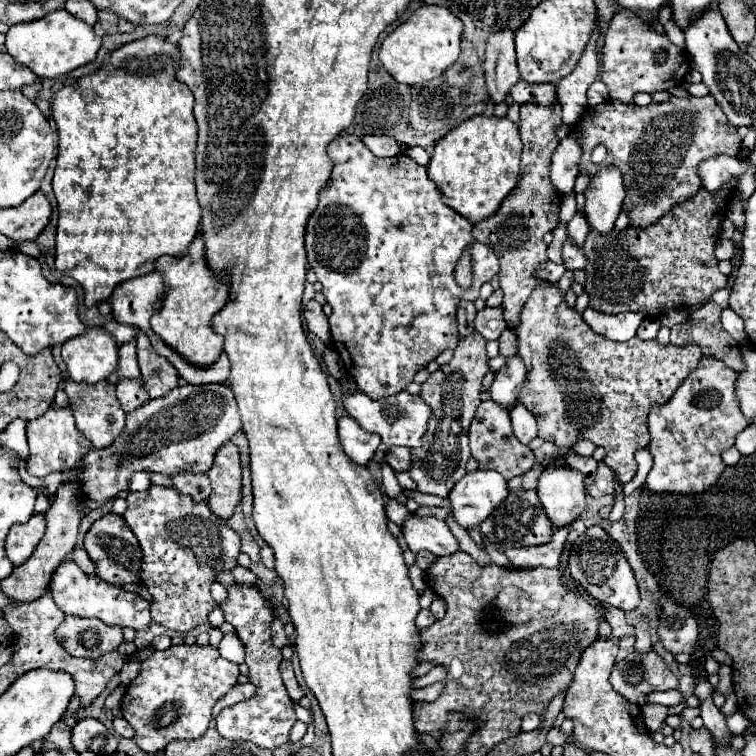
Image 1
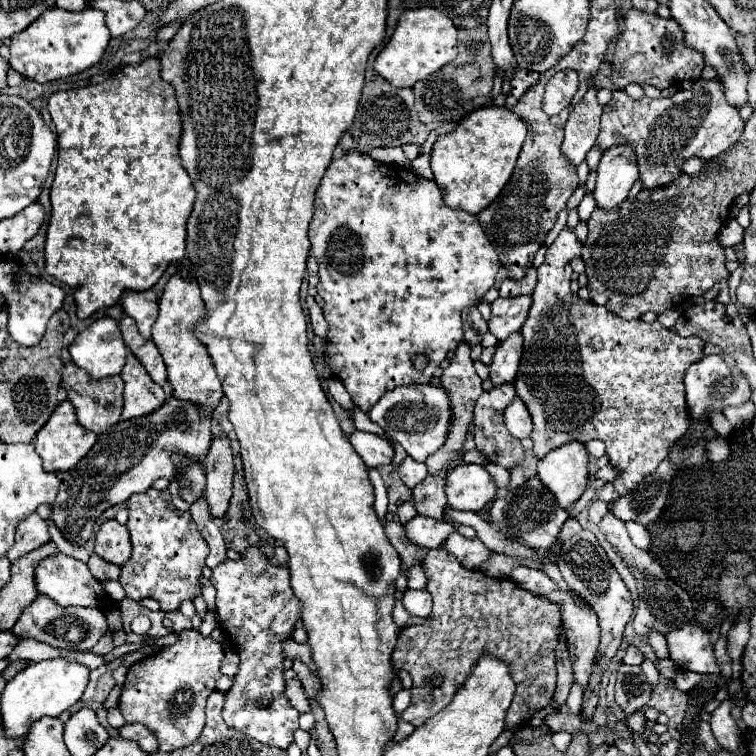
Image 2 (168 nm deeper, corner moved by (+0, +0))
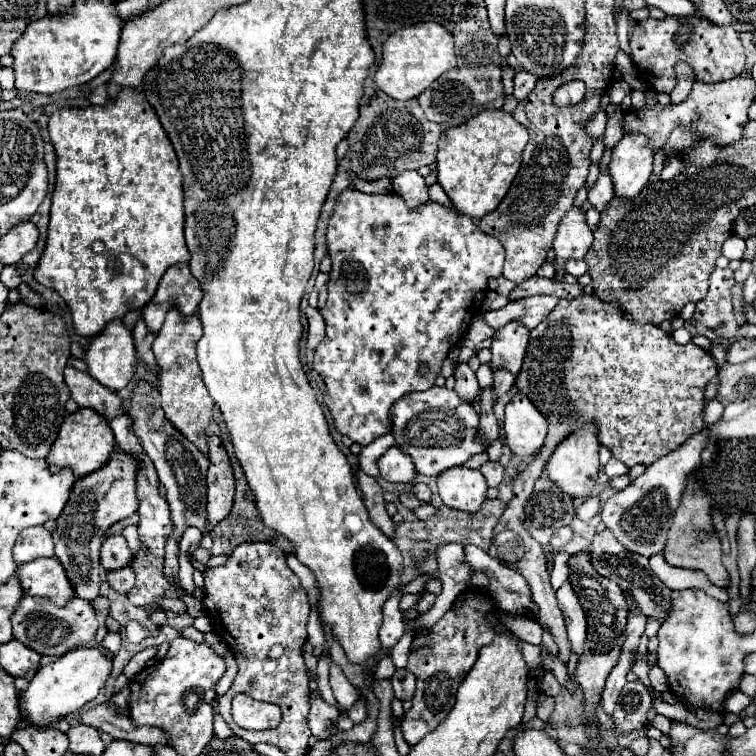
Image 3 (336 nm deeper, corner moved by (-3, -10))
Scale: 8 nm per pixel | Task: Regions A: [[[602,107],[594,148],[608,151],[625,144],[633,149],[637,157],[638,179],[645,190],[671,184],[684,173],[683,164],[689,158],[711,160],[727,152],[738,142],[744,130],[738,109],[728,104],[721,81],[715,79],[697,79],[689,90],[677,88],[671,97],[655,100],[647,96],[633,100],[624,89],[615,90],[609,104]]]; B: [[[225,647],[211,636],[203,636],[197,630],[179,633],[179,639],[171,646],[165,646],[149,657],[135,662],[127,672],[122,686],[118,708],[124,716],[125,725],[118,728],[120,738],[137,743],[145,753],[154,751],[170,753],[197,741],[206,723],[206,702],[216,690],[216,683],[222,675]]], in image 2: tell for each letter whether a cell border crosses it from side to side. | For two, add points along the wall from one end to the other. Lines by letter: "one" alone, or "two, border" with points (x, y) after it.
A: one
B: two, border (126, 723), (142, 723), (155, 737), (158, 750)

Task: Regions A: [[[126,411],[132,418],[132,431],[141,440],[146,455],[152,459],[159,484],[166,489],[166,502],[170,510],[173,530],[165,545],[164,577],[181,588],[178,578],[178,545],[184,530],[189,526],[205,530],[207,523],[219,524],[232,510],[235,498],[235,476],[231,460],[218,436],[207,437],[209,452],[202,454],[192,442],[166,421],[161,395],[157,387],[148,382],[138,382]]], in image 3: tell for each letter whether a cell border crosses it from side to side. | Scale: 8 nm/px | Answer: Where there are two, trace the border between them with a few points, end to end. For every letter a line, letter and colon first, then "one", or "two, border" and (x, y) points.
A: two, border (206, 455), (208, 461), (205, 484), (207, 522)

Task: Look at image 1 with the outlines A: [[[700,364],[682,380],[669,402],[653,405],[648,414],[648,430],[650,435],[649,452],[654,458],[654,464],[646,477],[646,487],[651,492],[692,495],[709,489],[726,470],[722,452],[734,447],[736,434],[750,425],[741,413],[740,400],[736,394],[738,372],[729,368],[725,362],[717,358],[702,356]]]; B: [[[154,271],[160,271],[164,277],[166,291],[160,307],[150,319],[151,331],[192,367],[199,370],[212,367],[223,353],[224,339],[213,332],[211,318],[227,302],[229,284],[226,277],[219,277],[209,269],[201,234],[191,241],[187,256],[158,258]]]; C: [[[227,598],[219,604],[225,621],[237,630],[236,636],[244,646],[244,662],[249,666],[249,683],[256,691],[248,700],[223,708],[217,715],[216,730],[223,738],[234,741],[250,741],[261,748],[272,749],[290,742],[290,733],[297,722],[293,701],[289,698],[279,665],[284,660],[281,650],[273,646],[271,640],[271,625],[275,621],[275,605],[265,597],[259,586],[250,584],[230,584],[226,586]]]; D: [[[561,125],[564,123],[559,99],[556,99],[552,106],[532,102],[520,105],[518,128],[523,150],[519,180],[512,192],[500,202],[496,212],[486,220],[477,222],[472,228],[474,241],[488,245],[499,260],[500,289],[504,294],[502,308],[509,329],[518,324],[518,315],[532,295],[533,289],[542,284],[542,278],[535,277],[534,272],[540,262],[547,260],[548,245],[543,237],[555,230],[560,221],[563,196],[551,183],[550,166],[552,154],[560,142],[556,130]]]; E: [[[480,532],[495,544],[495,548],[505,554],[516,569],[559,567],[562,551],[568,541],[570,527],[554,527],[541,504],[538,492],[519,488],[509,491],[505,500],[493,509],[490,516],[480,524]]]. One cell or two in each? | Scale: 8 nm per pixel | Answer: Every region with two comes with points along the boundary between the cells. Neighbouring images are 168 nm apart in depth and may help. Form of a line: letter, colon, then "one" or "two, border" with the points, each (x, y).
A: one
B: one
C: one
D: one
E: two, border (555, 528), (551, 538), (540, 546), (508, 547), (498, 542), (494, 543)

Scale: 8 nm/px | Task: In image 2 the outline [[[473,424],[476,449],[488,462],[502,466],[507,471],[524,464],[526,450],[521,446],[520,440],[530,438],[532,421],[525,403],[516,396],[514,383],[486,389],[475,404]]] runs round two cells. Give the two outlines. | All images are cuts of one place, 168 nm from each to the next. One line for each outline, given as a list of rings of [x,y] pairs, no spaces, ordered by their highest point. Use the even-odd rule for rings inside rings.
[[[514,383],[496,385],[484,391],[484,394],[477,399],[474,408],[475,436],[473,436],[473,441],[476,449],[487,458],[488,462],[502,466],[507,471],[523,465],[526,461],[526,450],[521,446],[521,441],[511,435],[504,423],[505,409],[513,402],[515,396]]]
[[[515,396],[513,402],[505,409],[504,423],[511,435],[519,441],[530,438],[532,432],[531,416],[519,396]]]

